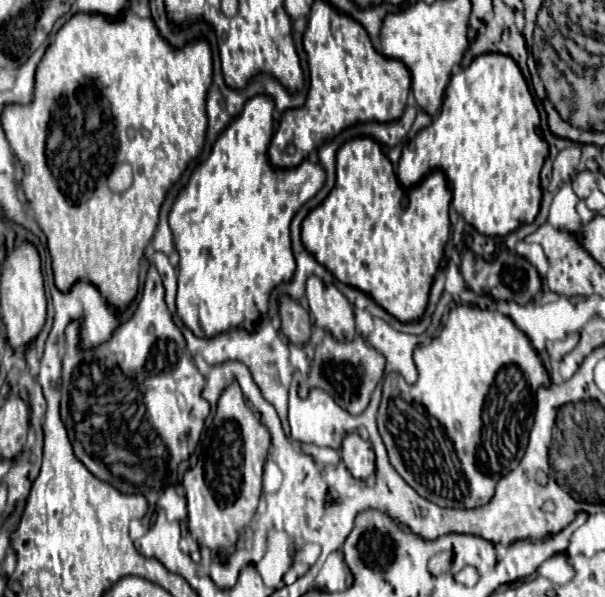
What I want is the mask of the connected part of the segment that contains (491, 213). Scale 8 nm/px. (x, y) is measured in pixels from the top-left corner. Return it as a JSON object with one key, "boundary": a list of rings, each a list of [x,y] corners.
{"boundary":[[[502,53],[478,55],[466,69],[460,69],[450,77],[444,93],[440,113],[432,125],[422,129],[402,149],[398,163],[398,181],[404,187],[418,185],[424,177],[424,169],[442,169],[450,181],[454,209],[470,223],[478,233],[494,237],[508,235],[520,225],[532,223],[540,209],[540,169],[548,155],[548,145],[540,135],[540,115],[528,91],[528,85],[520,73],[516,61]]]}

